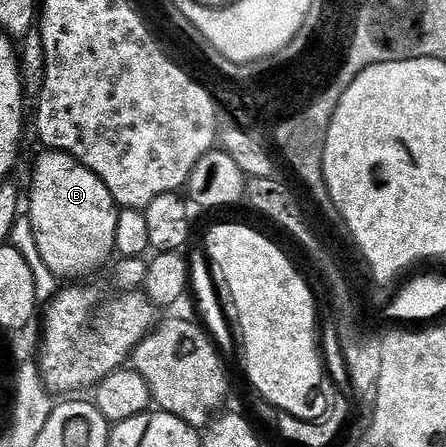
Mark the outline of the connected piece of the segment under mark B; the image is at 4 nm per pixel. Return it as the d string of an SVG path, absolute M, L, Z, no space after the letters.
M51 149L42 153L32 169L26 216L43 264L57 279L74 281L94 274L115 254L120 208L105 182L72 155Z

